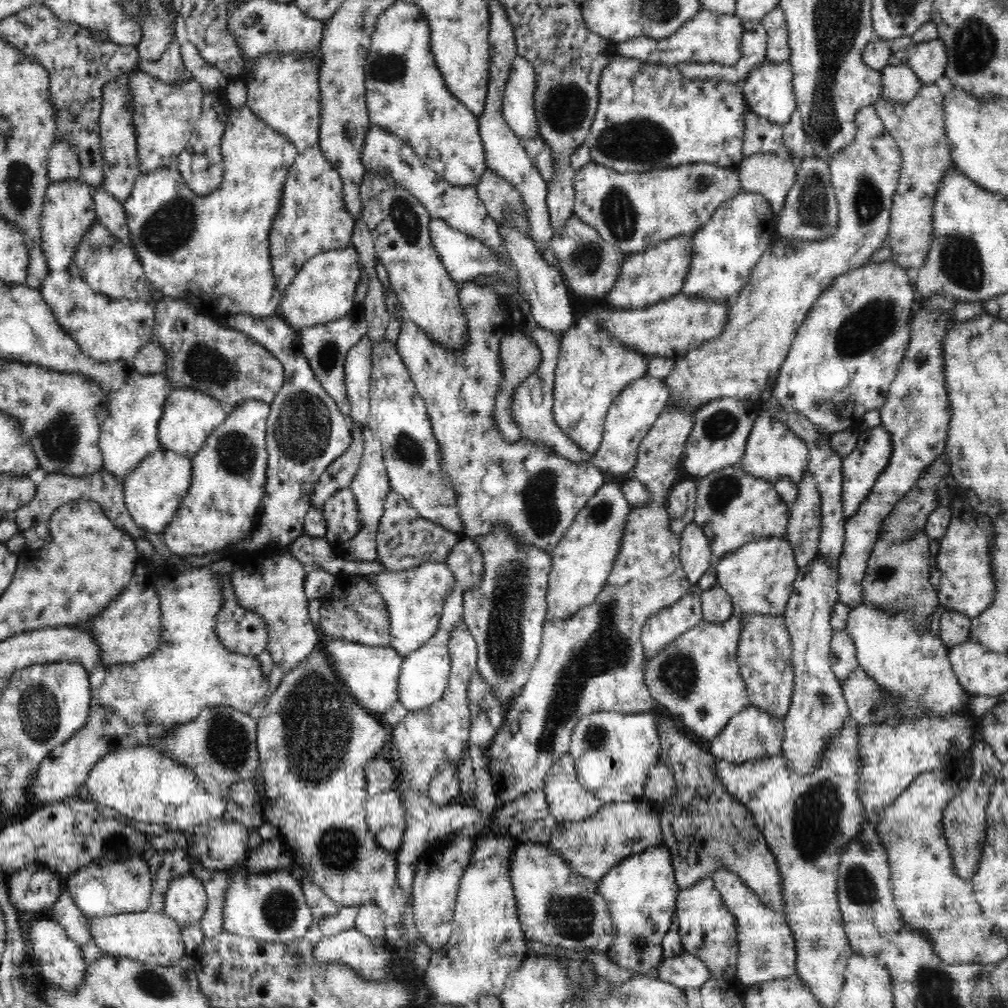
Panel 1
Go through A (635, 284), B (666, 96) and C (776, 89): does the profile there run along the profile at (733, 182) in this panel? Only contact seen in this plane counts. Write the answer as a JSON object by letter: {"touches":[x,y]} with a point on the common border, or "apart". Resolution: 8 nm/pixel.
{"A":{"touches":[659,241]},"B":{"touches":[662,168]},"C":"apart"}

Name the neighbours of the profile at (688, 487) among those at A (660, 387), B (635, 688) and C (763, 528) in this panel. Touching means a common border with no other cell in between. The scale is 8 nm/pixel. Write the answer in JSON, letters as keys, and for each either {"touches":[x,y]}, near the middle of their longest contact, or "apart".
{"A":"apart","B":{"touches":[670,523]},"C":{"touches":[695,500]}}

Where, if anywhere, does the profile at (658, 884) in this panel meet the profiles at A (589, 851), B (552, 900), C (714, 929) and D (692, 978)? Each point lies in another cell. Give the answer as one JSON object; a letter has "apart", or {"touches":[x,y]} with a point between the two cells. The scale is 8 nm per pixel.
{"A":{"touches":[627,857]},"B":{"touches":[611,917]},"C":{"touches":[676,901]},"D":{"touches":[657,966]}}

